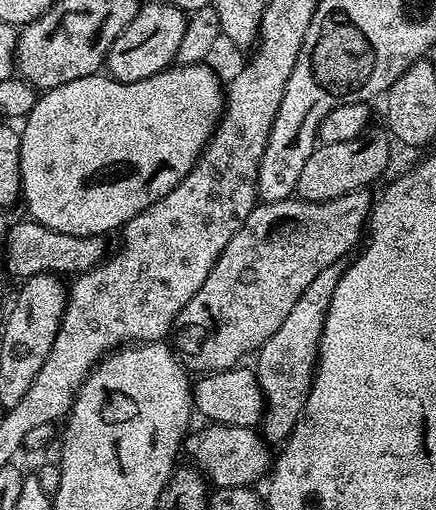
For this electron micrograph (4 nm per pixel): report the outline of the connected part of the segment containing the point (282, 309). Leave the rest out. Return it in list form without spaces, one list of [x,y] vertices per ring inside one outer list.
[[[366,188],[356,189],[353,193],[328,201],[288,199],[256,204],[233,239],[225,243],[225,251],[221,251],[215,266],[209,275],[205,275],[197,295],[181,307],[171,327],[169,341],[179,364],[192,374],[206,375],[216,370],[233,369],[243,361],[241,359],[246,353],[258,351],[273,331],[285,323],[285,315],[293,311],[293,303],[301,299],[305,287],[309,287],[309,283],[313,283],[313,279],[317,279],[317,275],[330,265],[339,265],[342,257],[360,244],[373,204],[372,194],[367,192]]]

